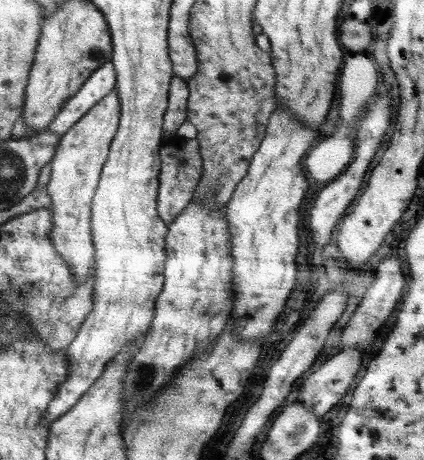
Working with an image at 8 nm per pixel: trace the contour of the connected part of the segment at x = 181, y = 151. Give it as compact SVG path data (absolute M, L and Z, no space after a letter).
M174 135L169 142L163 143L159 150L161 171L157 196L157 211L160 220L167 225L188 206L193 198L193 192L202 176L203 162L197 139L185 139Z

